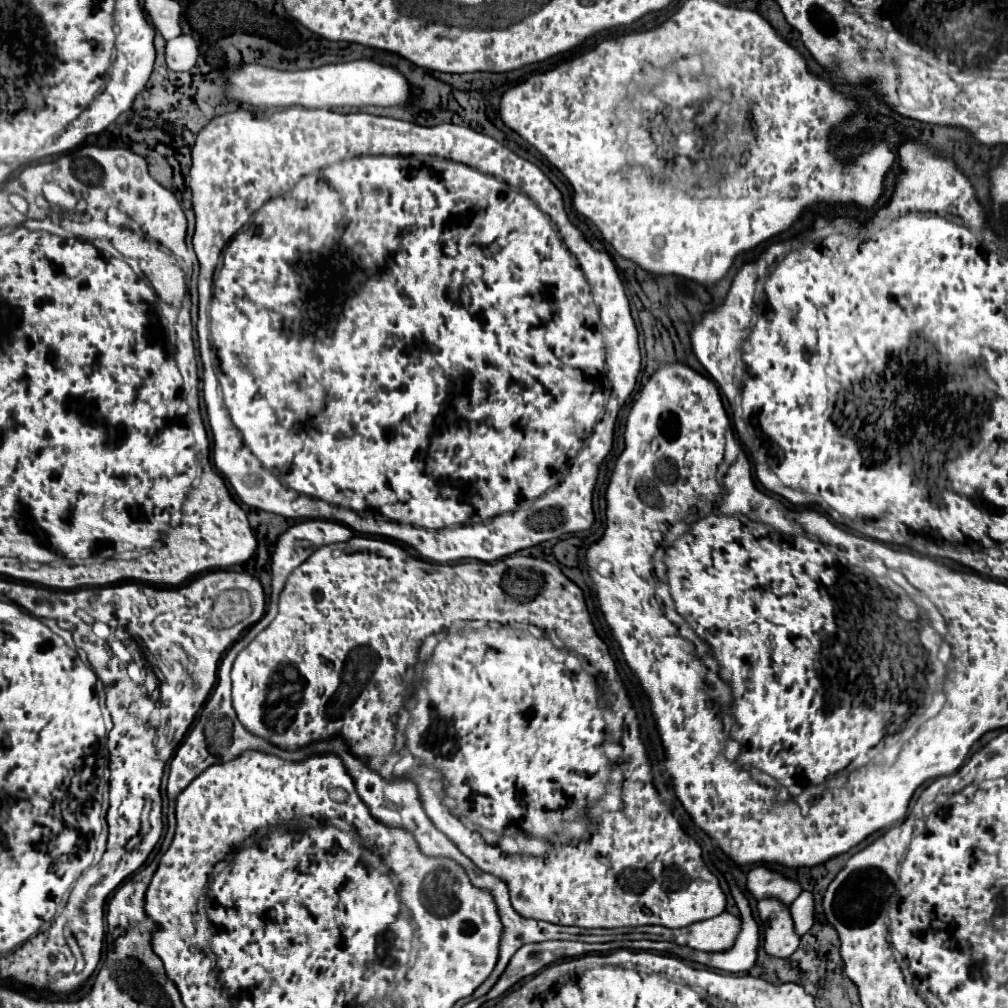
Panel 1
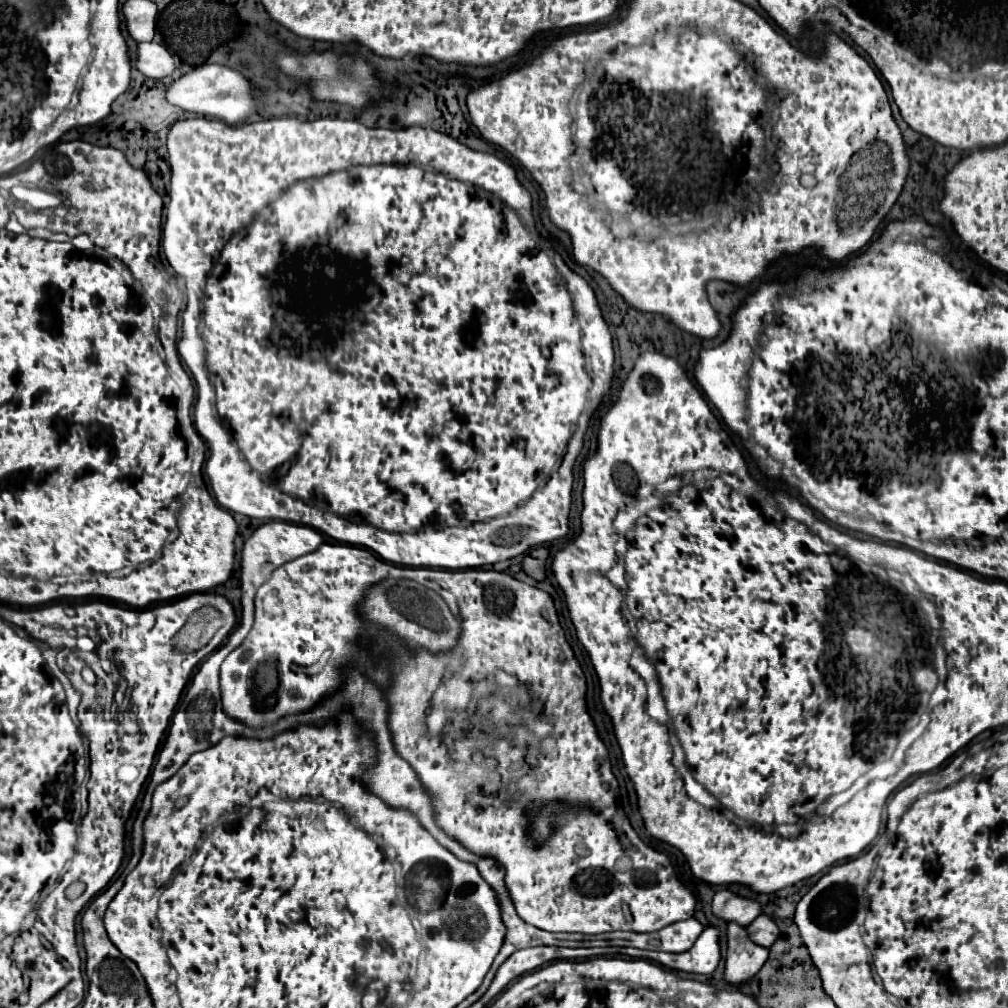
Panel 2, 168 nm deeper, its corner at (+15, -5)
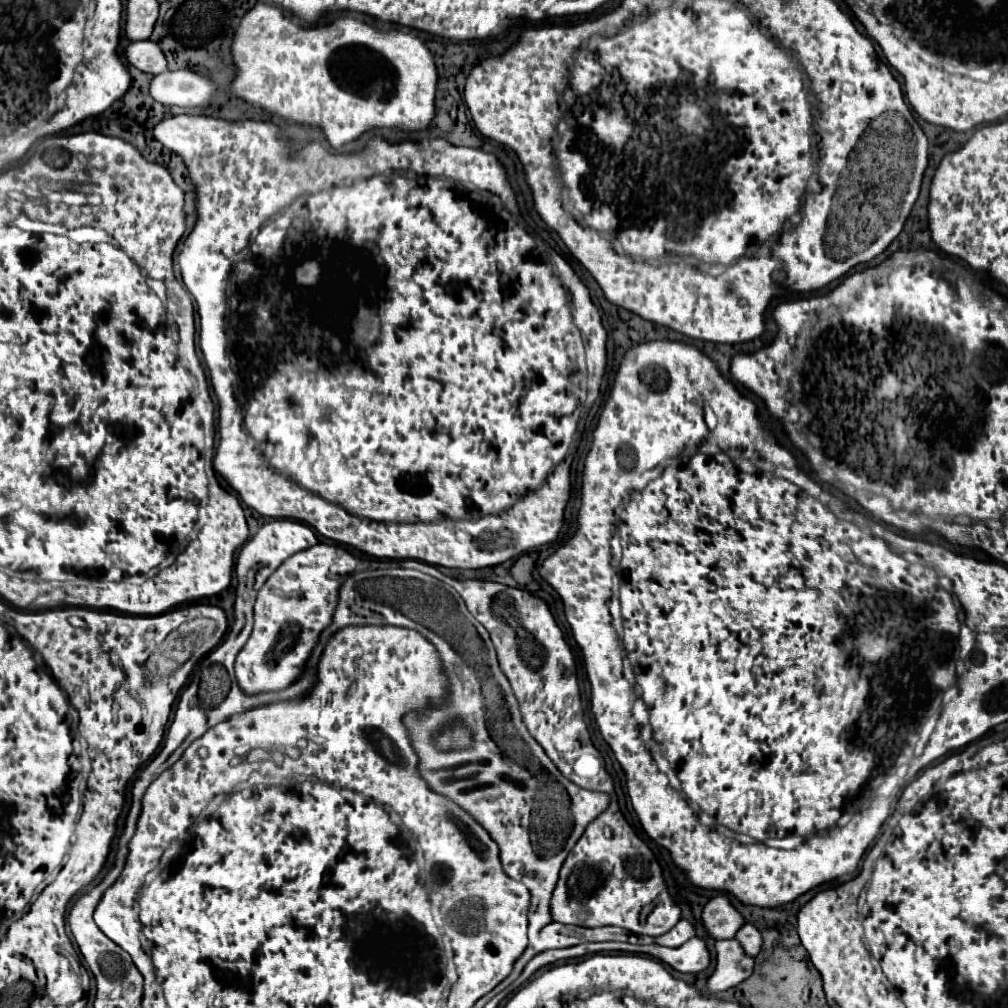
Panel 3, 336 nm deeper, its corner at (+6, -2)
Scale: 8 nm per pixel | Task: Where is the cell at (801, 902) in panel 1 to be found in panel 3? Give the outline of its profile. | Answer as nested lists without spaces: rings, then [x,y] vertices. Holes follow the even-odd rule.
[[[744,924],[734,938],[740,942],[740,946],[746,952],[746,956],[756,956],[760,952],[762,936],[760,936],[760,932],[752,924]]]

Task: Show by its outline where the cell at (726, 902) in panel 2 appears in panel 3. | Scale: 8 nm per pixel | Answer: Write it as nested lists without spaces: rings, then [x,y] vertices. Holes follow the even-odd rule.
[[[716,896],[704,906],[702,922],[708,936],[714,940],[730,940],[744,924],[744,918],[732,908],[726,896]]]

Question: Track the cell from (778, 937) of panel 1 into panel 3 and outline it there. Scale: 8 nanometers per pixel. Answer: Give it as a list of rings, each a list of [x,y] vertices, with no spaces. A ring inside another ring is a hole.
[[[720,940],[714,944],[716,966],[706,982],[708,992],[722,992],[744,982],[754,968],[754,958],[746,956],[736,940]]]

